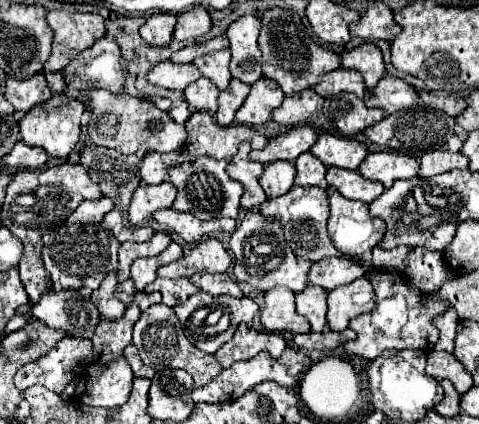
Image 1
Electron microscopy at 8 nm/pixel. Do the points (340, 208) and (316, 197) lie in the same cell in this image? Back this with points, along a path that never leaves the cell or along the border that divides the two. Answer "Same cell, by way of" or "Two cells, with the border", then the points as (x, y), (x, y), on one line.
Two cells, with the border (329, 191), (328, 205), (330, 216), (327, 222), (328, 235), (333, 246), (342, 255)

